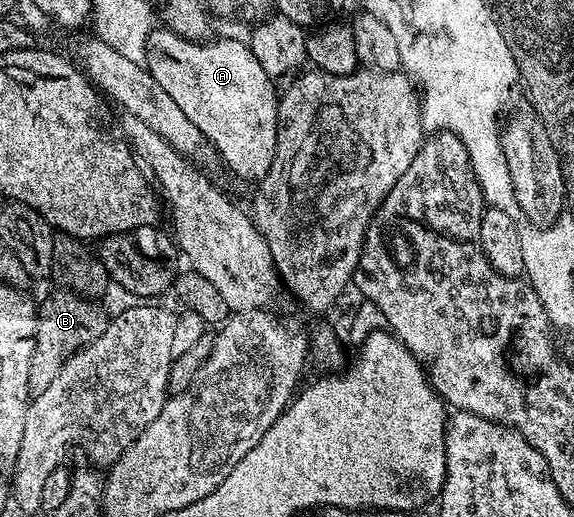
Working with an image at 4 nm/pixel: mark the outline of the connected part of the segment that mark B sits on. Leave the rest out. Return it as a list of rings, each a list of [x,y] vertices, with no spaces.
[[[52,288],[52,291],[41,301],[38,306],[36,319],[36,343],[34,356],[30,356],[30,380],[28,393],[35,396],[46,391],[50,382],[54,380],[62,366],[66,364],[80,349],[98,340],[110,321],[110,314],[100,307],[99,301],[83,298],[82,295],[72,290]]]

